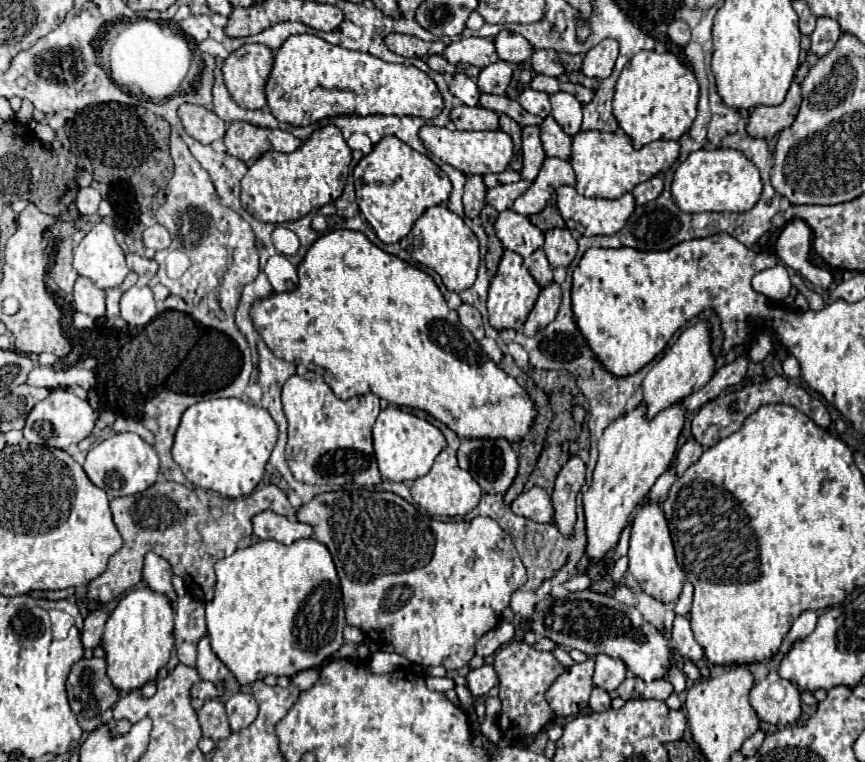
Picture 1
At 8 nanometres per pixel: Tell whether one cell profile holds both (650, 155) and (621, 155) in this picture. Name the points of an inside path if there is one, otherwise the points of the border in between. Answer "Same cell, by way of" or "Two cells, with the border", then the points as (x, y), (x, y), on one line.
Same cell, by way of (622, 156)

